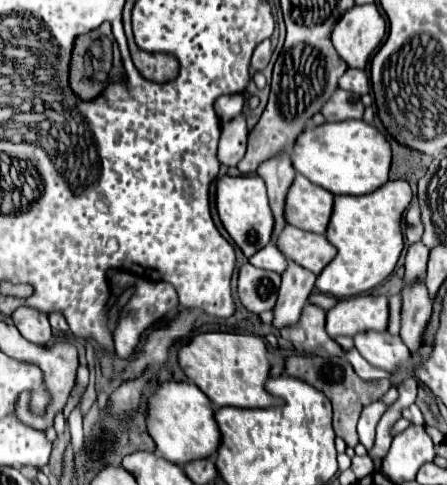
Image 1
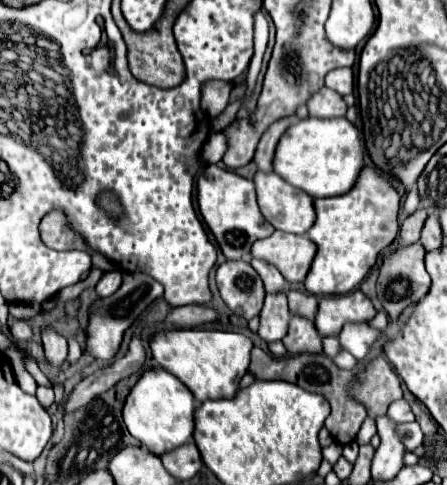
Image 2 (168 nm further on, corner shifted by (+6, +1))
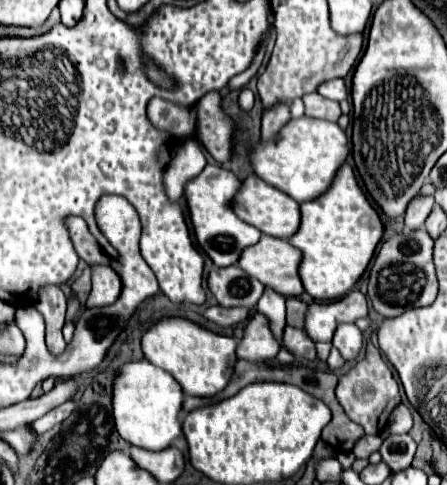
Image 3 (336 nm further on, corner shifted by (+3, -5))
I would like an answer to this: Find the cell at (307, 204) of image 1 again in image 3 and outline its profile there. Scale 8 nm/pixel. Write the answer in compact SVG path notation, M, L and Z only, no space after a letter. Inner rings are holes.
M250 174L242 182L242 188L236 194L232 208L244 222L256 226L258 230L262 230L262 234L268 234L268 236L280 236L280 238L288 240L300 228L300 204L294 198L290 198L288 194L276 190L272 184L266 184L256 174Z

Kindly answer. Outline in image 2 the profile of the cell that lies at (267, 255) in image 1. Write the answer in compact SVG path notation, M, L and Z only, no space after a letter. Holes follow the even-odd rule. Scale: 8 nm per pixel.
M251 260L251 266L257 270L257 274L261 276L263 280L263 286L265 286L265 292L267 294L277 294L277 292L283 292L285 290L285 278L281 276L281 272L277 272L273 268L273 264L265 264L261 260Z

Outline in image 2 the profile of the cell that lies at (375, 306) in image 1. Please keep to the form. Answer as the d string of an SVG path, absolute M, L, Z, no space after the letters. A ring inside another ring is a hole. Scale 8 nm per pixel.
M353 290L345 296L319 298L315 328L321 336L337 336L347 322L369 322L373 316L371 300L361 290Z

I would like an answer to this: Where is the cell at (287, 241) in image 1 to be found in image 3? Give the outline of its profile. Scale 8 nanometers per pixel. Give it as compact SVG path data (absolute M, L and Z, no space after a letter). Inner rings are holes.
M262 236L258 244L248 246L242 252L238 266L242 270L246 270L250 276L258 278L264 286L270 286L276 292L280 292L282 296L300 296L304 292L304 286L302 286L302 280L300 280L300 274L298 274L300 262L302 262L300 250L296 250L296 246L292 246L288 240L274 238L274 236Z

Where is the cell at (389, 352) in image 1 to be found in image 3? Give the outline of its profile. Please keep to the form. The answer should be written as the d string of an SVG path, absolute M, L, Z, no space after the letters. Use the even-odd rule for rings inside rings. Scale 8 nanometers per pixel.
M340 324L332 344L340 350L344 360L356 360L362 350L362 332L356 324Z

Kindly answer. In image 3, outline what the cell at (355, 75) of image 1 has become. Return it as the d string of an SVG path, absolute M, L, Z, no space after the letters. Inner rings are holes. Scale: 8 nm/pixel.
M342 78L328 80L328 82L320 84L320 86L318 86L318 92L320 92L324 98L336 100L336 102L342 102L342 100L348 96L348 88L346 88L346 84L344 84Z

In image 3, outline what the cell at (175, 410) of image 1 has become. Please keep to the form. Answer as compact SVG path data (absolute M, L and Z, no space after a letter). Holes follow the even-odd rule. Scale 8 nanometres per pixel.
M148 360L124 364L118 370L114 382L114 424L118 434L132 446L144 450L166 450L178 436L182 436L182 424L178 420L184 404L182 386L162 368L152 366Z

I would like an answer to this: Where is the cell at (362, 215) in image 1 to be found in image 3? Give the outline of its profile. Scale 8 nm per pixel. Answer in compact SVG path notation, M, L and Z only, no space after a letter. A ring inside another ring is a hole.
M344 164L338 170L330 190L312 202L300 204L302 224L290 238L290 244L302 250L300 278L304 290L316 300L340 300L362 278L376 246L384 234L384 222L378 210L362 192L354 170Z

